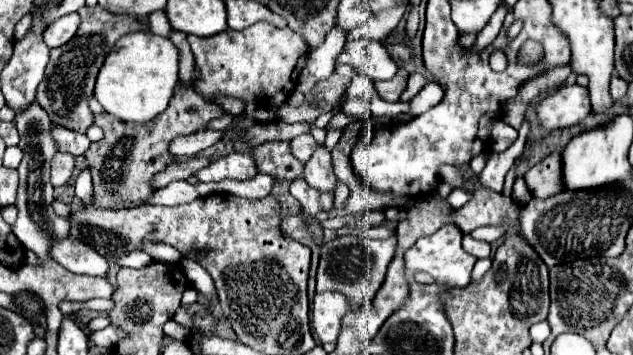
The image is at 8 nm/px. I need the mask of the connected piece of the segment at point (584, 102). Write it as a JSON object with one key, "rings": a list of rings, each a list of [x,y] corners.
{"rings":[[[572,84],[560,86],[552,96],[542,100],[538,106],[538,118],[544,134],[548,134],[552,130],[582,122],[590,114],[590,110],[588,88]]]}

